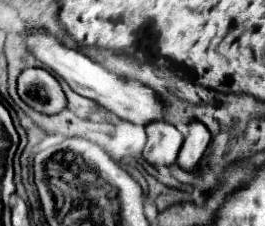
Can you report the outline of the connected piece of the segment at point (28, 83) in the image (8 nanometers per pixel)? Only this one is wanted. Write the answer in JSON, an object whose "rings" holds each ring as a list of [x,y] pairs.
{"rings":[[[24,69],[18,77],[18,95],[44,115],[56,115],[66,107],[60,83],[46,69]]]}

